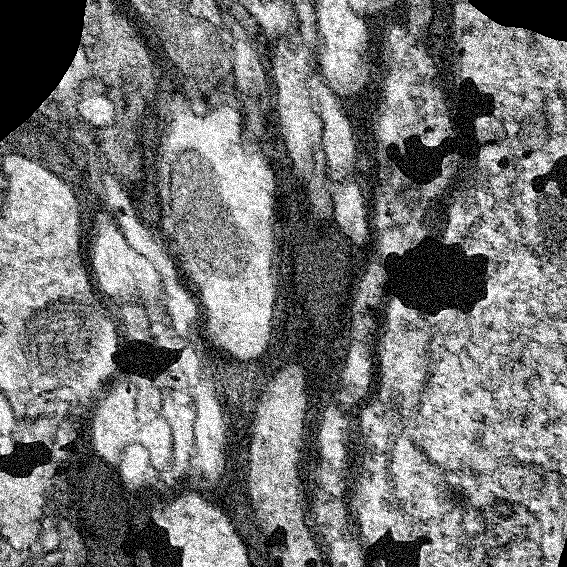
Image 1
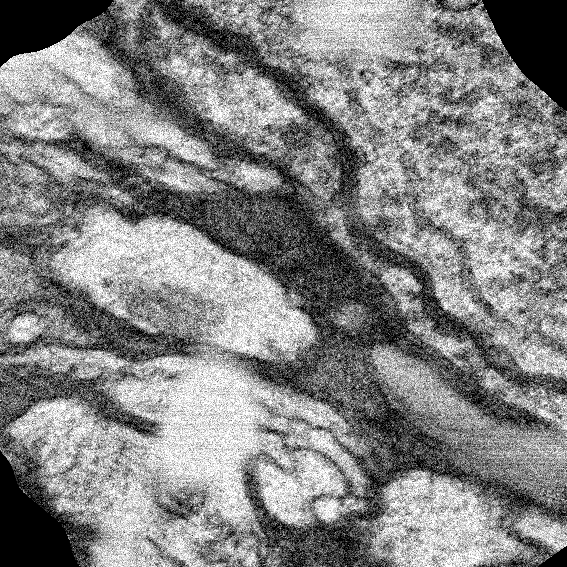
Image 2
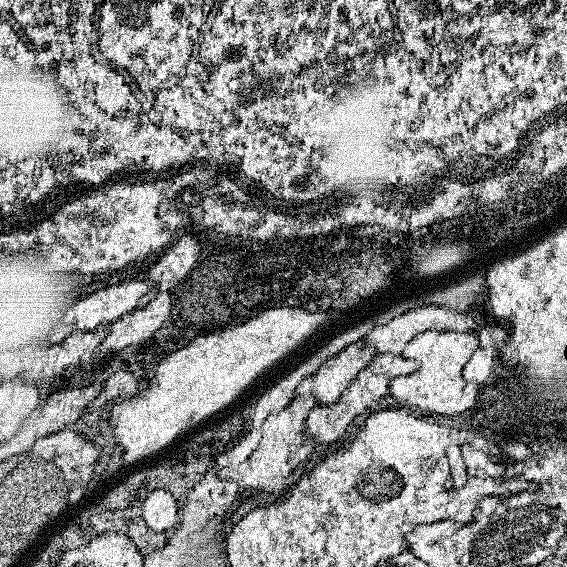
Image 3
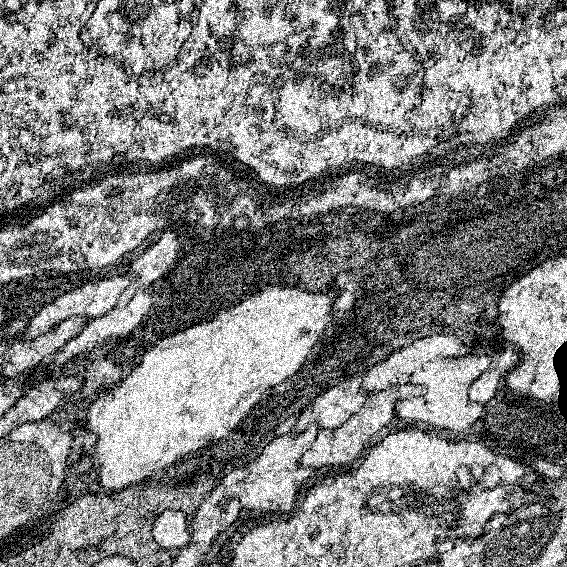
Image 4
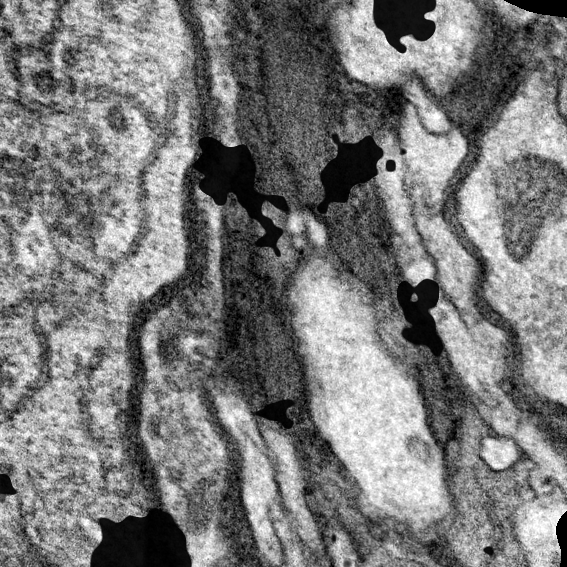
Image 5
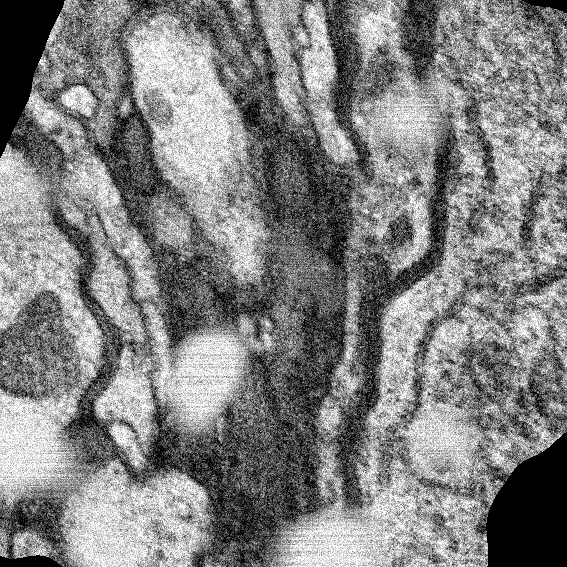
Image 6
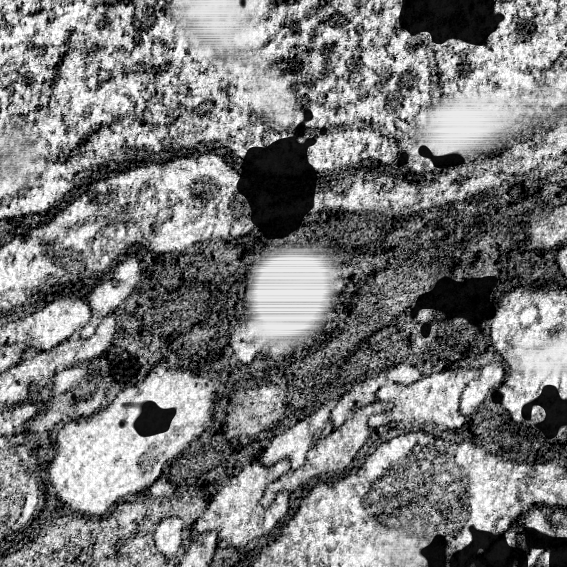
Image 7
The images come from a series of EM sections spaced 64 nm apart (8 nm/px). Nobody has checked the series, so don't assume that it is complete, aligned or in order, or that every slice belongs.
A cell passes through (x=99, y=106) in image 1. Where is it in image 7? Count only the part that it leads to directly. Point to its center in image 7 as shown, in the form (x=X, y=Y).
(x=168, y=536)

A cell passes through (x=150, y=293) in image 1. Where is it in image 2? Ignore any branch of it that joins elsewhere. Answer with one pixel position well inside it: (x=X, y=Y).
(x=158, y=399)

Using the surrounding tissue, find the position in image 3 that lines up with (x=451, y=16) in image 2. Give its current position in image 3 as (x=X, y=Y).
(x=170, y=0)

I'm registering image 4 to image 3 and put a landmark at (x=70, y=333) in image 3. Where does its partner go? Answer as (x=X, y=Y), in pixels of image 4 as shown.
(x=62, y=321)

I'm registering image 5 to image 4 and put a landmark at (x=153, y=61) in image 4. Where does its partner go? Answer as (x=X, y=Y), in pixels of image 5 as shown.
(x=36, y=358)

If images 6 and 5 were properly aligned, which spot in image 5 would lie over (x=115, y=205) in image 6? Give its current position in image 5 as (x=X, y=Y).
(x=457, y=351)

